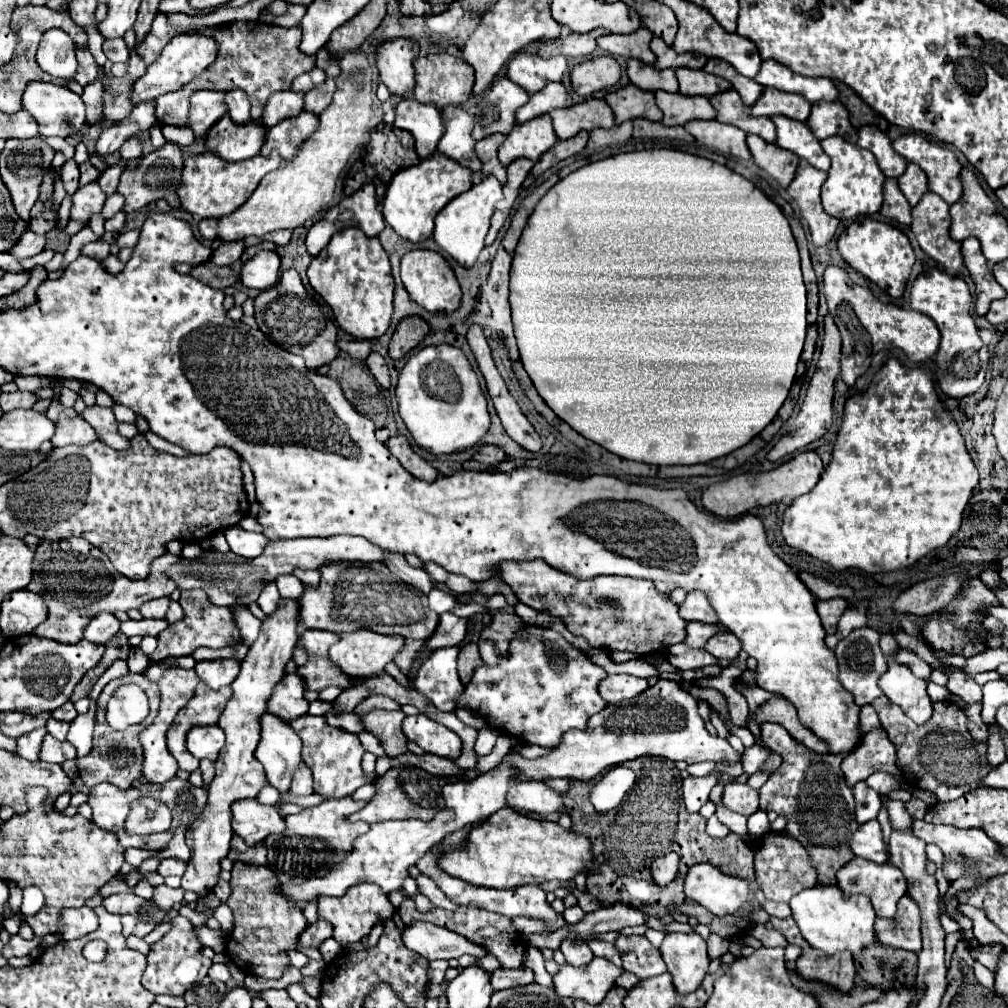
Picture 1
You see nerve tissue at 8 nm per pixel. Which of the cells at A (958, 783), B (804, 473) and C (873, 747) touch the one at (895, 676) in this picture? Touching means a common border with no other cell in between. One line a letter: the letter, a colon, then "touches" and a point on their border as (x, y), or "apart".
A: touches (905, 713)
B: apart
C: apart

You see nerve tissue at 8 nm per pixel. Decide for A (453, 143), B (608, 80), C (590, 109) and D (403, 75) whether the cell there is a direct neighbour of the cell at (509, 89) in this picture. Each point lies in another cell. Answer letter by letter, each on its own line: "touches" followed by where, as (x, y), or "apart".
A: touches (474, 125)
B: apart
C: apart
D: apart

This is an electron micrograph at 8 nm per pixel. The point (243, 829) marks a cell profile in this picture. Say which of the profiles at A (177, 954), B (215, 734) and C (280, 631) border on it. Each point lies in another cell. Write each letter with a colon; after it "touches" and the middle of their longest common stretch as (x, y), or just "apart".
A: apart
B: apart
C: touches (230, 811)

